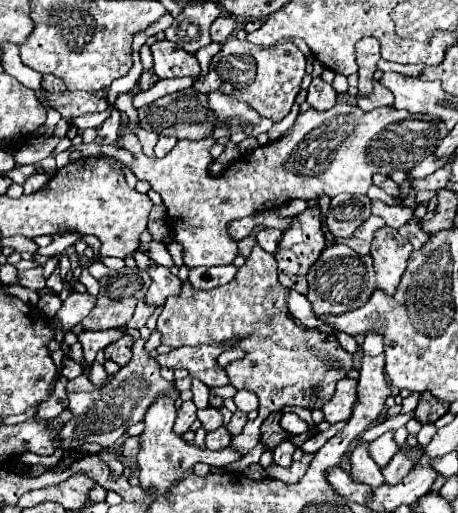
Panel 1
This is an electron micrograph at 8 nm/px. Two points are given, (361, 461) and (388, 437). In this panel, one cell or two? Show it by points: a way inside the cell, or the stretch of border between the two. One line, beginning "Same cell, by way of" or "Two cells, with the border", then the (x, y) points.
Two cells, with the border (369, 443), (370, 457), (372, 457), (372, 459), (374, 459), (374, 461), (382, 468)

